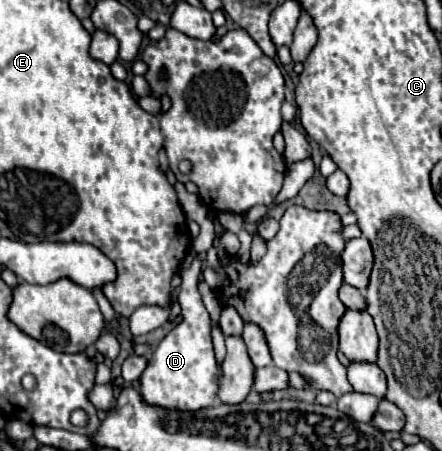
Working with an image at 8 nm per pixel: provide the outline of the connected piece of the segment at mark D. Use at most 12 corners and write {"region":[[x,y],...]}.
{"region":[[201,262],[181,278],[181,322],[141,376],[149,404],[215,404],[217,358],[197,292]]}

